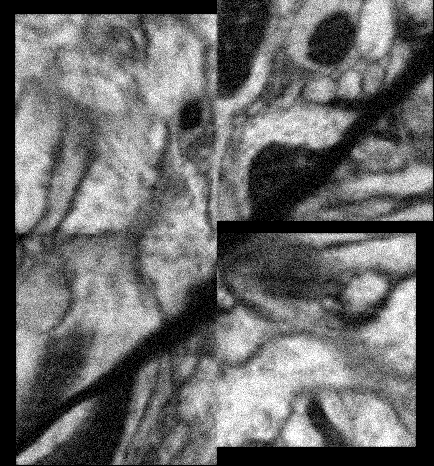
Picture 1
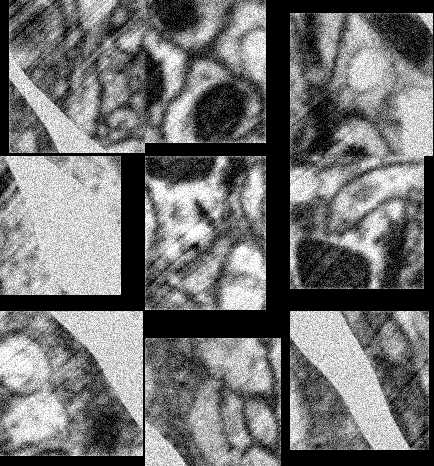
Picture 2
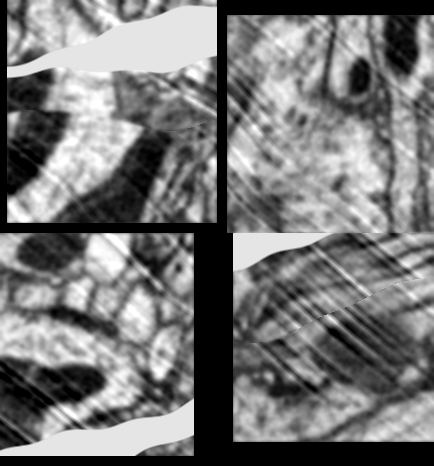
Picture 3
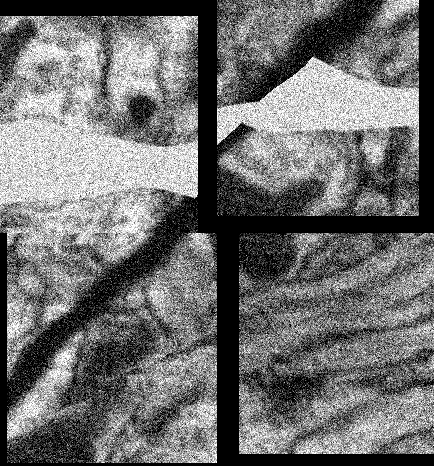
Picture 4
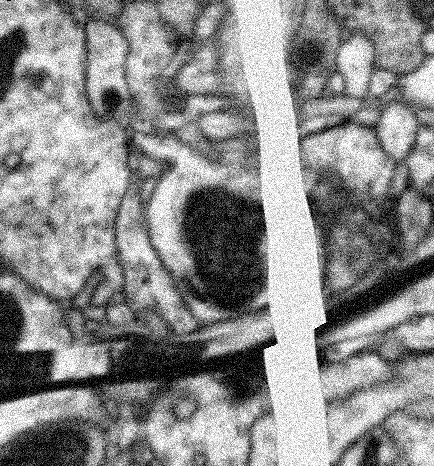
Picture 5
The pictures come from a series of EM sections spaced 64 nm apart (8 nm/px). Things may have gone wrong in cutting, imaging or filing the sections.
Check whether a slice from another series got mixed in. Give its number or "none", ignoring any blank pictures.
2

